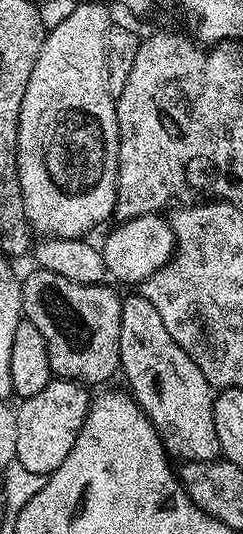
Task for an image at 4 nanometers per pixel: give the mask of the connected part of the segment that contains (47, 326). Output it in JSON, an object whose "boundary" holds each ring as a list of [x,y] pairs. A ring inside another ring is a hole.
{"boundary":[[[34,268],[32,272],[21,281],[23,317],[39,327],[54,374],[86,387],[101,385],[118,376],[122,298],[105,283],[84,285],[71,283],[71,279],[55,275],[55,271]]]}

